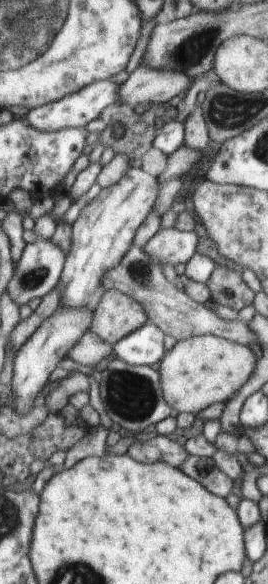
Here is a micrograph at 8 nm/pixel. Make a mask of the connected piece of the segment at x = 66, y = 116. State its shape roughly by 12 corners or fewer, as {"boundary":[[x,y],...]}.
{"boundary":[[96,81],[28,111],[35,129],[85,128],[120,97],[120,84]]}

